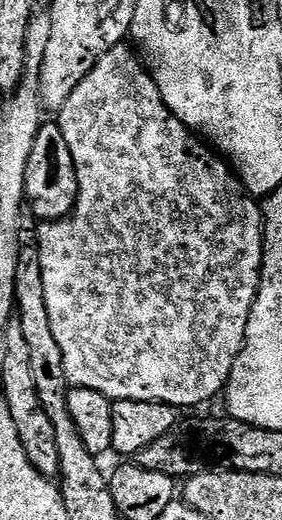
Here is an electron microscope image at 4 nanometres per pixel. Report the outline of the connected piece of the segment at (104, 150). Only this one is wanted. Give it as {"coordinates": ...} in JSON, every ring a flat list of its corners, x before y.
{"coordinates":[[120,45,118,47,113,47,109,53,105,53,105,57,101,57,101,61,97,61,97,65,93,65,93,69,85,77,85,81,81,81,81,85,77,85,77,89,73,89,73,94,69,96,69,101,65,101,63,108,57,112,57,122,61,129,61,133,65,133,65,142,69,145,69,153,73,153,73,165,77,169,77,185,79,186,77,205,73,208,70,215,66,215,63,219,58,219,52,223,40,222,38,224,39,240,37,240,37,246,39,249,39,256,41,257,41,277,45,281,45,305,49,309,49,325,53,325,53,337,57,337,57,345,61,348,61,357,65,361,65,373,67,374,68,384,76,387,84,387,85,389,97,389,97,393,105,393,105,397,109,397,113,401,116,399,128,399,129,401,157,401,158,403,168,403,168,405,176,409,195,407,198,403,209,402,218,391,220,394,220,392,226,388,227,379,231,375,233,365,237,361,237,357,243,348,245,329,249,325,249,313,253,309,255,298,259,292,259,278,263,272,262,206,257,202,256,196,251,195,245,190,243,182,239,180,238,174,236,174,226,158,216,154,200,136,190,131,190,129,167,108,165,101,161,97,161,89,157,89,153,77,147,71,147,68,143,66,140,56,136,54,130,46]]}

